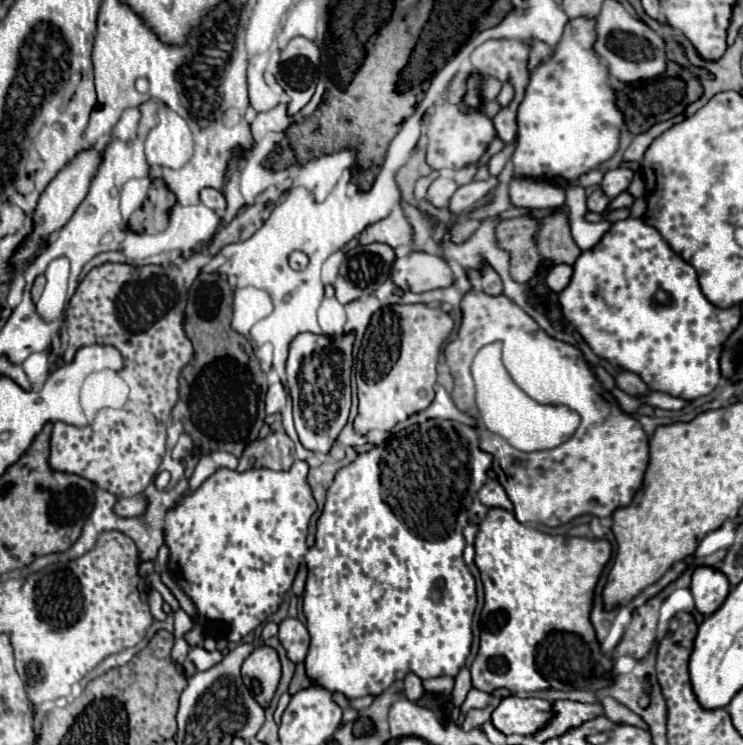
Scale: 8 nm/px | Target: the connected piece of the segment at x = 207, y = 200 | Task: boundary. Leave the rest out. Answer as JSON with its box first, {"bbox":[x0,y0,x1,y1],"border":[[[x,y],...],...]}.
{"bbox":[200,188,226,214],"border":[[[204,188],[200,192],[200,200],[204,206],[212,208],[216,214],[224,214],[226,210],[226,198],[222,194],[222,190],[216,190],[216,188]]]}

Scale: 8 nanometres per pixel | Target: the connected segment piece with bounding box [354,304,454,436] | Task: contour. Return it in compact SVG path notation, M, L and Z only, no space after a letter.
M394 304L390 306L390 316L398 320L398 360L394 360L394 364L390 364L390 372L382 372L378 380L358 380L360 404L358 416L354 420L354 432L358 436L364 436L370 430L392 430L398 422L404 422L408 416L418 414L430 406L434 400L440 348L454 328L450 314L426 304Z

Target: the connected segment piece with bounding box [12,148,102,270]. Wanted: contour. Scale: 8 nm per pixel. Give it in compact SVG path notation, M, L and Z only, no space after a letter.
M96 148L82 150L56 174L54 182L50 182L46 186L46 190L42 192L40 202L36 206L36 212L34 212L34 232L28 236L26 244L20 250L16 250L16 254L12 258L14 268L22 270L34 256L38 256L42 252L42 240L46 240L50 234L60 230L66 224L66 220L70 220L70 216L78 208L78 204L84 200L84 196L86 196L86 192L90 188L90 182L92 182L94 174L96 174L100 162L102 162L102 152L100 150L96 150Z

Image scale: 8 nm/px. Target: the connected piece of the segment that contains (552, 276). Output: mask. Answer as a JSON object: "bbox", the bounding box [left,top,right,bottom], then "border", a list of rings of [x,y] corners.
{"bbox":[546,264,572,292],"border":[[[556,264],[550,274],[546,276],[546,286],[552,290],[552,292],[562,292],[568,282],[572,278],[572,266],[568,264]]]}

